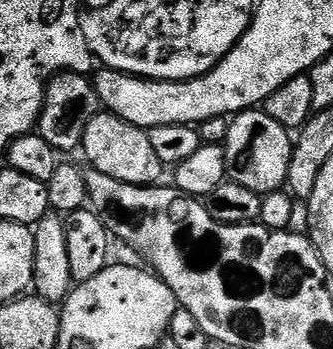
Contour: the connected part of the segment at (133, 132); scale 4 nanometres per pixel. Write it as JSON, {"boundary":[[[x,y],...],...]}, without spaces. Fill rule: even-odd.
{"boundary":[[[106,110],[99,111],[85,126],[85,134],[81,145],[82,152],[84,158],[87,159],[86,163],[90,167],[101,170],[101,174],[105,174],[109,178],[117,178],[117,182],[155,186],[162,181],[159,179],[162,178],[163,172],[165,172],[165,165],[161,162],[161,158],[157,158],[157,153],[153,151],[153,146],[149,142],[147,129],[133,126],[133,122],[125,122],[125,118],[115,116],[112,112]]]}

